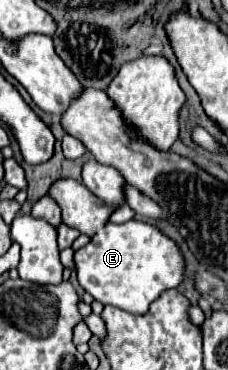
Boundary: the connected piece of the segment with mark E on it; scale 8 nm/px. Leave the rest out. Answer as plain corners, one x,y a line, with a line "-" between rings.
107,222
95,236
91,236
89,244
75,252
75,272
81,288
97,302
117,306
131,314
145,314
163,290
179,286
183,258
177,244
147,222

